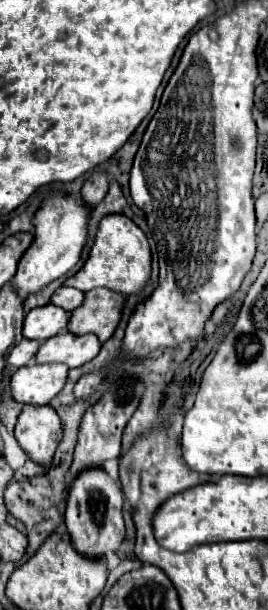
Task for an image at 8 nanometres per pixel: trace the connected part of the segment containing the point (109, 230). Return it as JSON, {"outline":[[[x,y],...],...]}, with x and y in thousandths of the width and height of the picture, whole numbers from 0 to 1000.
{"outline":[[[410,351],[381,357],[358,397],[336,410],[336,420],[321,433],[261,456],[246,456],[239,469],[291,472],[306,479],[328,479],[343,472],[403,472],[418,479],[448,482],[507,482],[522,479],[552,459],[560,459],[560,400],[537,380],[478,357],[455,351]]]}

